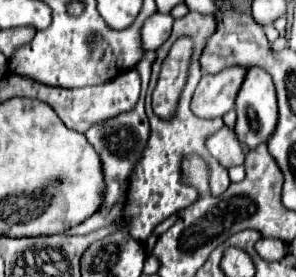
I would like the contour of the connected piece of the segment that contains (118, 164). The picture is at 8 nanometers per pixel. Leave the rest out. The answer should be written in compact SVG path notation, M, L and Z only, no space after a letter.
M146 51L141 62L135 66L135 69L141 76L141 92L139 102L135 106L135 110L127 112L127 114L119 114L111 120L105 120L101 124L95 124L93 128L87 130L87 140L89 144L95 148L95 152L99 152L101 162L103 162L103 172L105 172L105 182L107 186L107 200L103 202L105 206L101 206L101 210L96 212L92 217L83 221L77 226L72 226L69 230L65 230L64 234L67 236L88 234L92 231L109 226L113 222L121 222L123 220L123 208L127 202L127 190L129 186L129 178L133 172L133 166L137 166L137 162L141 160L141 150L145 150L147 140L150 135L150 125L145 112L145 98L148 85L151 78L152 64L156 58L155 51Z

